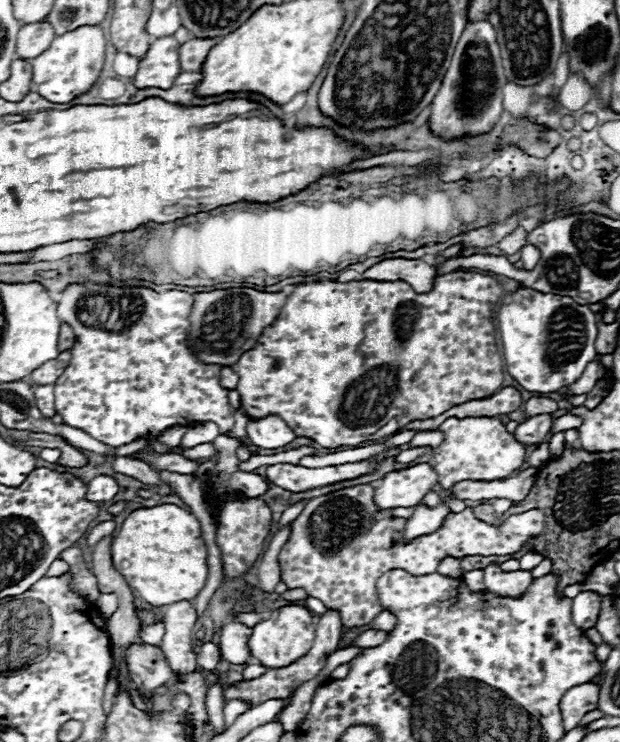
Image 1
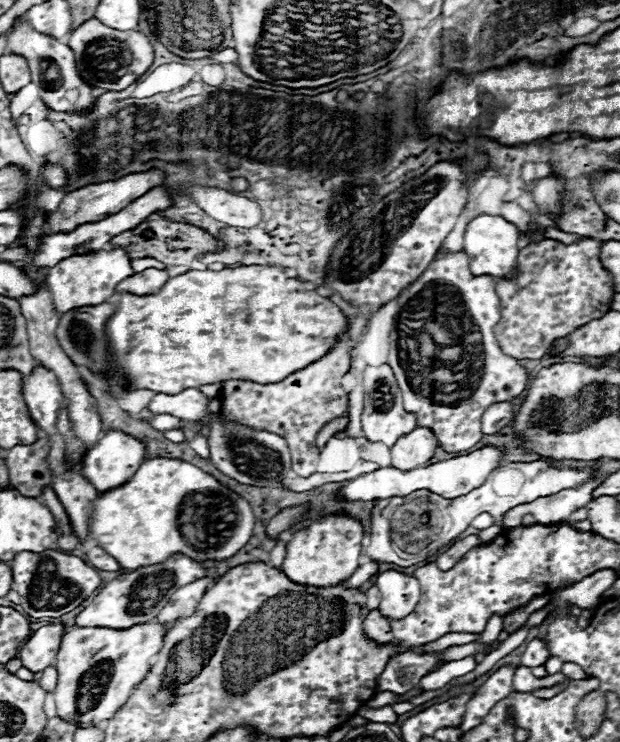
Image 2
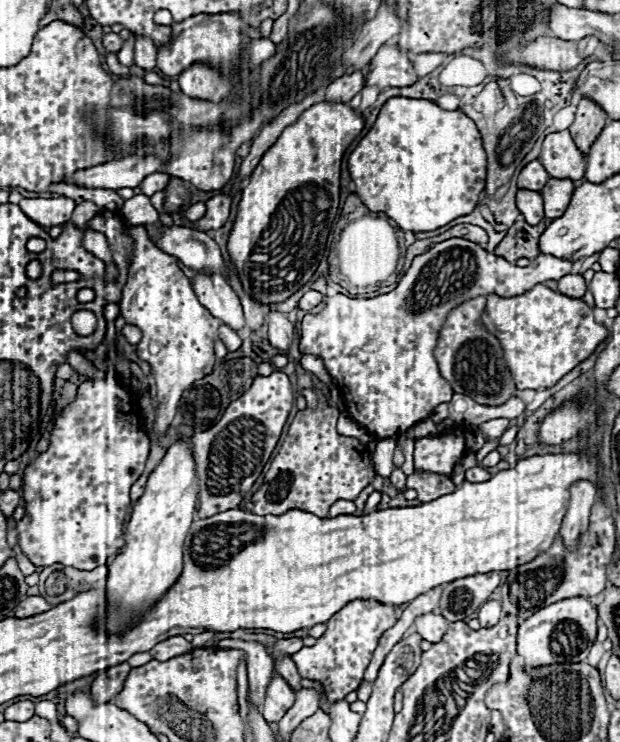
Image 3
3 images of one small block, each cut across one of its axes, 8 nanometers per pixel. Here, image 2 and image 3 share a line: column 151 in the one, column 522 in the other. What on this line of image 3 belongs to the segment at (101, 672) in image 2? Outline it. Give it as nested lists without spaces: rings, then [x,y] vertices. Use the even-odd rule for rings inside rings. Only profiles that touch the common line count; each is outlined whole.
[[[566,598],[532,614],[518,626],[518,654],[524,658],[524,670],[532,672],[538,666],[586,660],[596,638],[596,618],[596,608],[586,598]]]

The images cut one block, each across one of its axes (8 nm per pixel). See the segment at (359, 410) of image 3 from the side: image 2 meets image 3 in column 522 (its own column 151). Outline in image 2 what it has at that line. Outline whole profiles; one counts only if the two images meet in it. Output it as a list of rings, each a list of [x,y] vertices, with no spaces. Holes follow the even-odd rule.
[[[167,266],[165,270],[146,268],[144,272],[138,272],[138,274],[132,274],[132,276],[124,278],[120,282],[120,286],[116,286],[116,292],[130,292],[130,294],[138,294],[138,296],[154,294],[156,290],[160,290],[160,286],[168,278],[183,274],[187,271],[189,271],[189,268],[186,266]]]

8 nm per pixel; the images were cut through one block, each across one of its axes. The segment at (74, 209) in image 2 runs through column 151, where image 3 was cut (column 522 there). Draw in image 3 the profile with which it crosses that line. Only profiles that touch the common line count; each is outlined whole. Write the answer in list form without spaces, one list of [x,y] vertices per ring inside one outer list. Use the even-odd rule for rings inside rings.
[[[532,160],[528,166],[524,166],[524,170],[518,176],[518,188],[522,190],[534,190],[540,192],[544,188],[544,184],[548,182],[548,174],[544,170],[544,166],[538,160]]]

